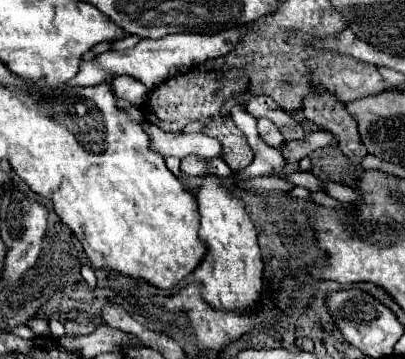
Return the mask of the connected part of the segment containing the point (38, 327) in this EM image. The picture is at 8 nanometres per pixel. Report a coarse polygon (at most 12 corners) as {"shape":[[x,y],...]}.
{"shape":[[34,318],[26,325],[37,337],[50,334],[48,321]]}

